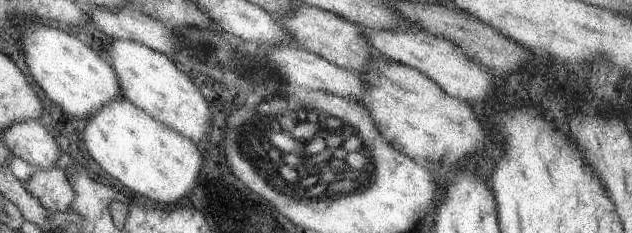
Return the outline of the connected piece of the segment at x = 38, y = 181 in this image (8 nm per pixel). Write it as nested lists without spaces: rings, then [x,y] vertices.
[[[53,167],[47,172],[36,170],[22,184],[51,213],[67,211],[75,200],[75,192],[62,168]]]

